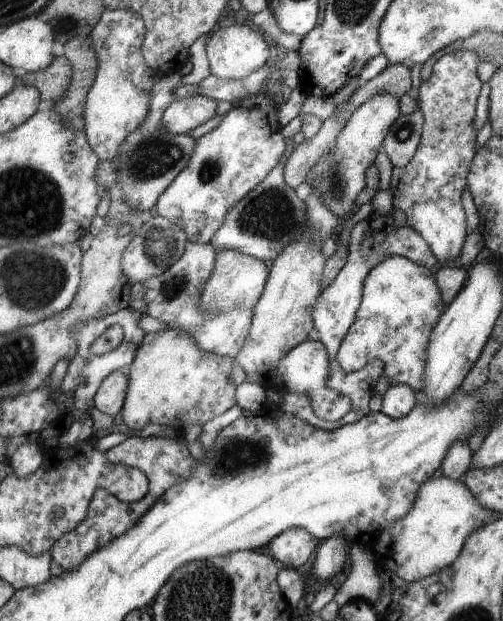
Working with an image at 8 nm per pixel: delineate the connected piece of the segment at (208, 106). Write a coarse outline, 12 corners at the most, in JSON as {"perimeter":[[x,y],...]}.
{"perimeter":[[207,96],[176,99],[163,109],[163,131],[187,136],[217,116]]}

